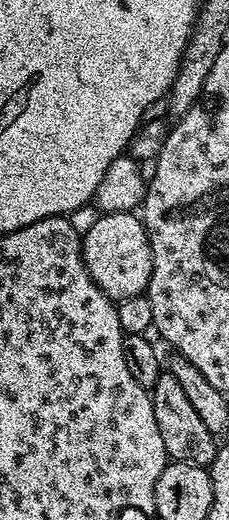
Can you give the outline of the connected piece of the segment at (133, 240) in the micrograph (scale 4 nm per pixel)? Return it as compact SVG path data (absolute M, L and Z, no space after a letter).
M136 213L132 214L101 214L89 226L89 231L84 231L81 239L81 255L85 261L87 272L91 280L114 303L126 302L129 298L140 298L148 291L151 272L153 271L153 257L151 244L145 231L144 221Z

